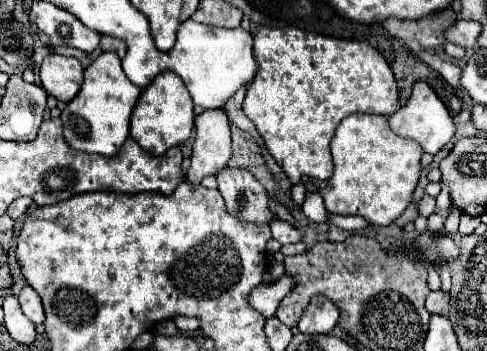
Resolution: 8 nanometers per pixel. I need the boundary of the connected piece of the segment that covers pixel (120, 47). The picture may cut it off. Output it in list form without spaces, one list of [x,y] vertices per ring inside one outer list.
[[[102,35],[102,39],[100,39],[100,49],[106,53],[106,51],[114,51],[120,59],[126,55],[126,45],[120,41],[120,39],[116,39],[116,37],[108,37],[108,35]]]

